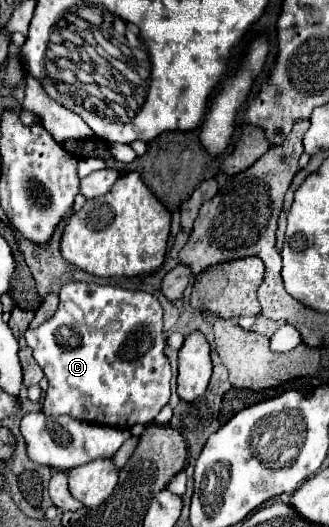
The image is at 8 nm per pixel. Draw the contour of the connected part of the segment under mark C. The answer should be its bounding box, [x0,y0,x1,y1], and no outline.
[26,282,170,430]

